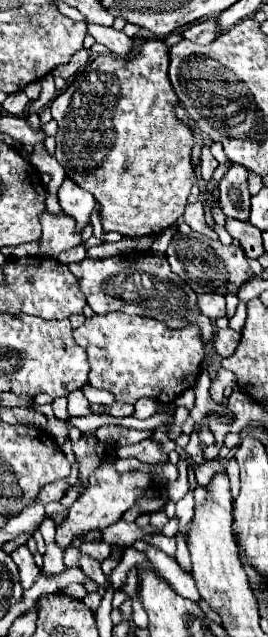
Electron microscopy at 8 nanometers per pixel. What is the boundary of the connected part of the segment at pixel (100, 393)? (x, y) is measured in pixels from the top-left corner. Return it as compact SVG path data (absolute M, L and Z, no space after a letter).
M84 386L84 394L90 400L90 404L104 404L104 406L108 406L108 404L114 402L114 396L110 392L106 392L106 390L96 390L96 388L86 388Z

